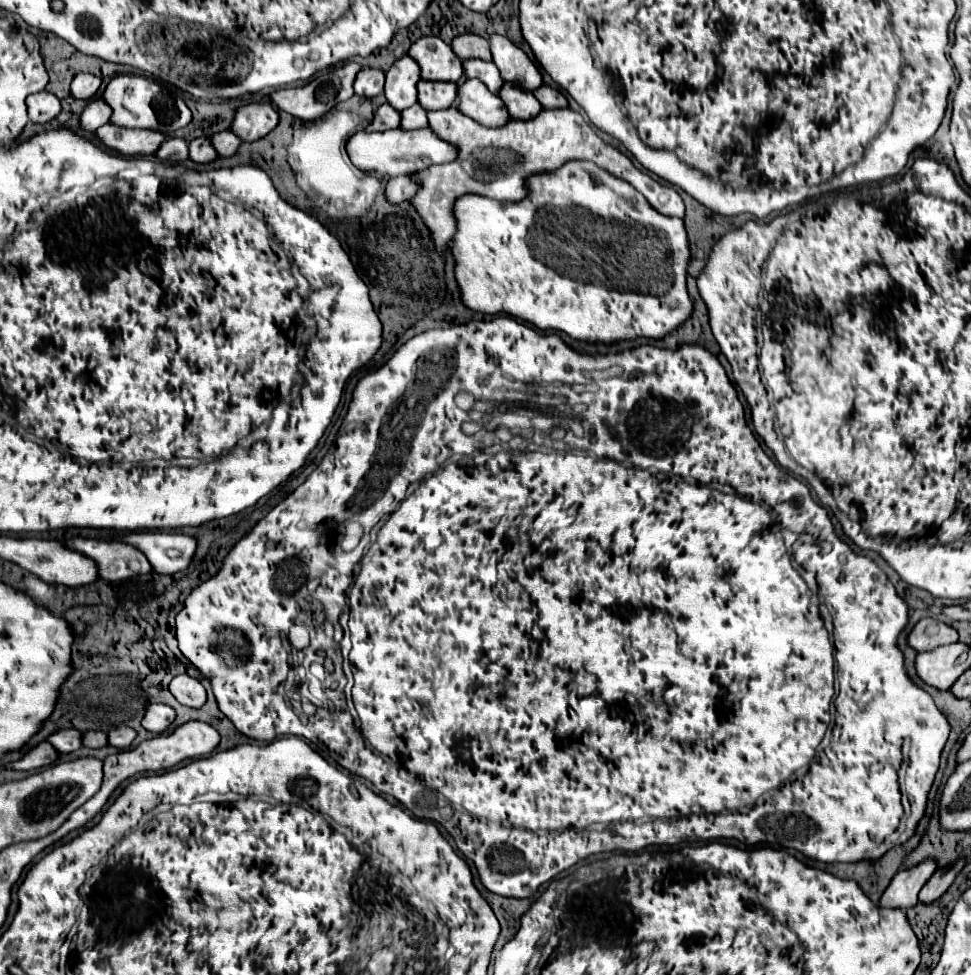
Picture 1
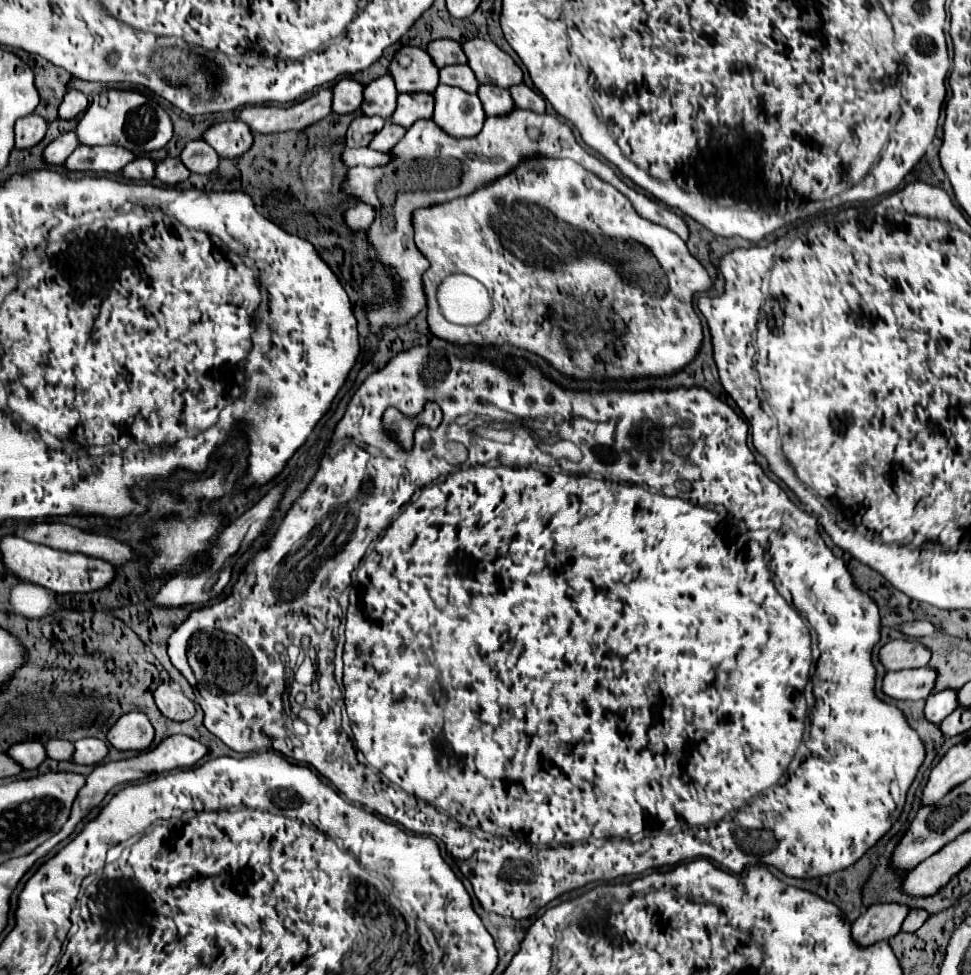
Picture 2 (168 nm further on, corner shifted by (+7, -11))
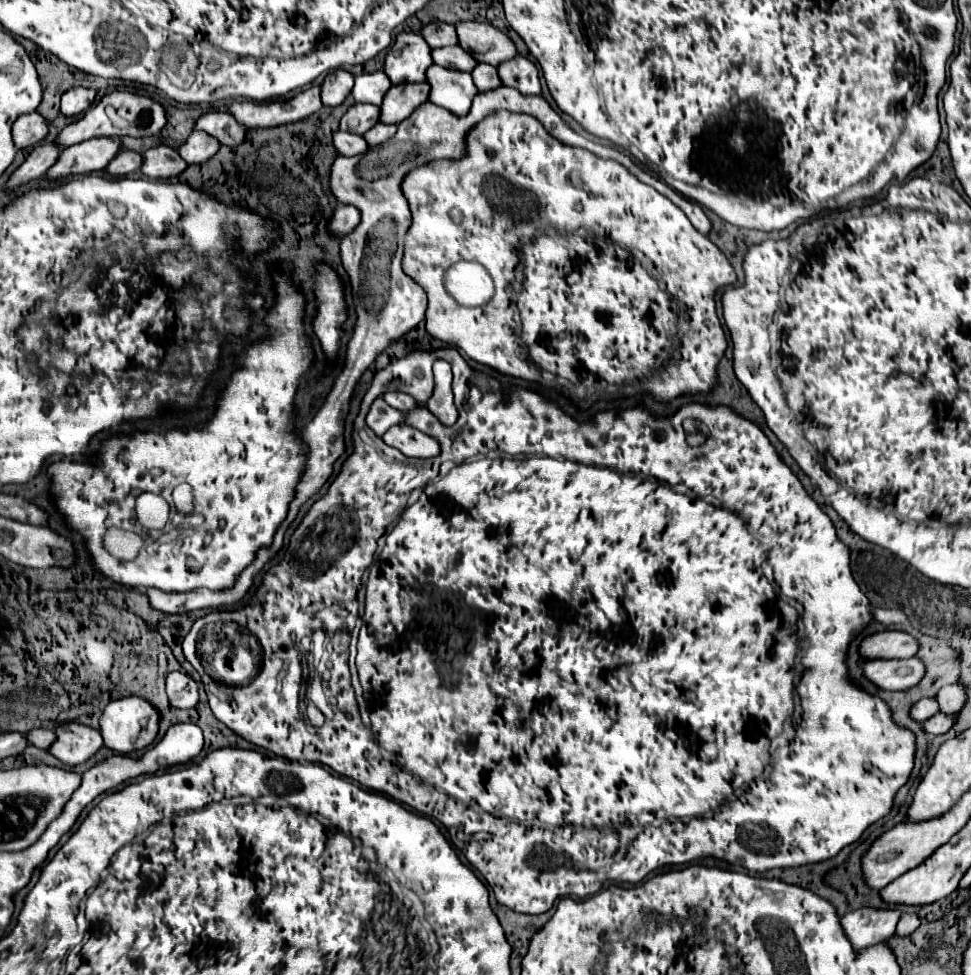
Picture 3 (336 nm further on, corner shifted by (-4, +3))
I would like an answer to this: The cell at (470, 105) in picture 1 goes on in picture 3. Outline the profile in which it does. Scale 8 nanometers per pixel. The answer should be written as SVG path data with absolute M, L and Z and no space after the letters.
M430 66L426 72L426 82L432 88L430 102L458 116L466 116L470 112L470 102L474 100L474 94L480 92L470 74L460 70L444 70L442 66Z

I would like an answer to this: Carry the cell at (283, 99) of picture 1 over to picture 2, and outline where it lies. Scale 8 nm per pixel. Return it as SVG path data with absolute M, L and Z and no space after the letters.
M321 88L317 94L293 106L247 106L237 120L245 122L251 132L275 134L287 130L303 130L331 114L331 88Z

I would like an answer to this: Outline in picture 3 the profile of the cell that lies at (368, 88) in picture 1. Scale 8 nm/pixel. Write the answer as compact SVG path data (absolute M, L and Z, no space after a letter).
M340 68L332 74L328 74L322 84L322 102L326 106L342 104L350 96L352 86L354 86L354 74L350 74L348 70Z

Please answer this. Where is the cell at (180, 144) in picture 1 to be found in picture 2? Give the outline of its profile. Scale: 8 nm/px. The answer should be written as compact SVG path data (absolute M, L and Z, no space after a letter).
M135 158L121 170L121 174L133 182L151 182L155 176L155 164L157 162L151 158Z

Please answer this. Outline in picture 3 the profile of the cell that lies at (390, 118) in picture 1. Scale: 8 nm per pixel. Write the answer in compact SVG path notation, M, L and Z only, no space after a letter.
M354 104L340 122L340 130L354 132L354 134L366 134L370 128L378 124L378 106L370 104Z

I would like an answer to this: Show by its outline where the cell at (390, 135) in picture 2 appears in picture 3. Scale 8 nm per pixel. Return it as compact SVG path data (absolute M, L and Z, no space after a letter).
M378 124L378 126L370 128L370 130L364 134L364 138L366 138L366 142L368 142L370 146L380 146L380 144L386 142L390 136L394 136L396 130L398 130L396 124Z

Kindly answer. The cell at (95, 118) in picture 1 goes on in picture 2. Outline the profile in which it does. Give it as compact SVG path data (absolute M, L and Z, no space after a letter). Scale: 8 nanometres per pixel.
M65 132L63 136L59 136L57 140L53 140L45 150L43 150L43 160L51 166L61 166L67 156L77 148L77 140L75 140L75 132Z

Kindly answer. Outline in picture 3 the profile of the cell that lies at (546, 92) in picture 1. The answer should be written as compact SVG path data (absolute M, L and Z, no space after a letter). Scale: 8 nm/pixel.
M516 56L514 60L502 62L502 66L498 66L498 74L500 74L504 86L516 88L526 96L540 96L542 94L538 70L524 56Z

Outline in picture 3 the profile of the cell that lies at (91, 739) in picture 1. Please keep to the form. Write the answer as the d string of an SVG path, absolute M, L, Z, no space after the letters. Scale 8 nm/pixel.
M38 728L38 730L28 732L26 738L28 738L30 744L34 744L34 746L38 746L38 748L48 748L48 746L54 744L56 732L54 732L54 730L42 730L42 728Z

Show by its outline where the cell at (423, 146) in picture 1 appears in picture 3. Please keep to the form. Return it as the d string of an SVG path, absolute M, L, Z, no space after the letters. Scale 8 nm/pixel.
M336 132L334 146L344 156L356 156L356 154L364 154L368 150L368 142L362 136L350 134L350 132Z

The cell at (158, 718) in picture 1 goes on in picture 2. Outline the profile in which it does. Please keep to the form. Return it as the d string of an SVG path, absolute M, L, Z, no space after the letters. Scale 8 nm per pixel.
M129 712L129 714L123 714L107 730L107 742L115 750L141 752L149 748L149 744L153 742L153 734L155 730L143 712Z

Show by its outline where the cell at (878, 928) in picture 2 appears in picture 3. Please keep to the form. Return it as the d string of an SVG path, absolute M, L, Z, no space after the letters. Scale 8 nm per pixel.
M858 908L842 916L842 928L850 938L856 950L866 946L884 942L894 936L896 924L900 920L900 910L884 910L884 908Z

